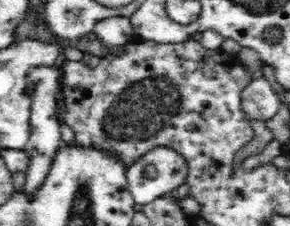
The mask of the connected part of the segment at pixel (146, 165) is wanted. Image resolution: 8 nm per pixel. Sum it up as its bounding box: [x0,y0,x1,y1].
[127,149,186,205]

